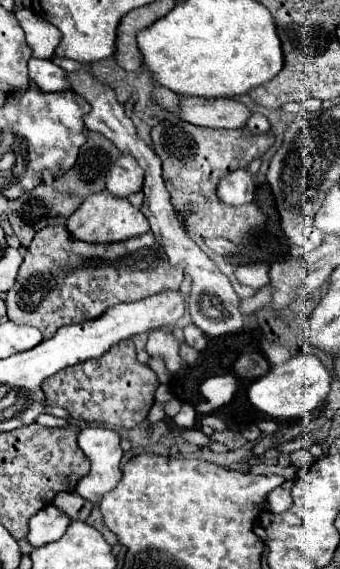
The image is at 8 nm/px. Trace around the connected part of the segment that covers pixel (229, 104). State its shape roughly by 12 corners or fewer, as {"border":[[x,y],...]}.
{"border":[[182,97],[180,119],[238,129],[252,111],[236,99]]}

